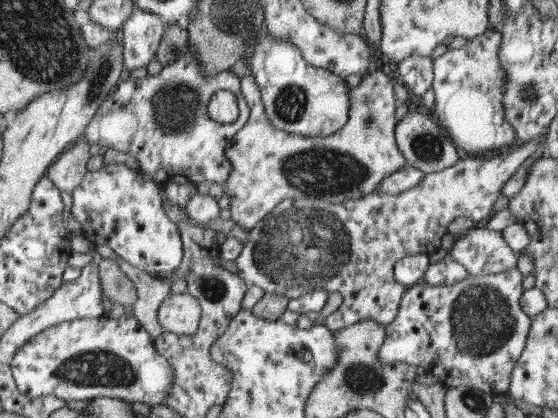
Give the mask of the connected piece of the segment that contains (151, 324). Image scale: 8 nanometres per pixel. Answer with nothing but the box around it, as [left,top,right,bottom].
[95,245,172,339]

